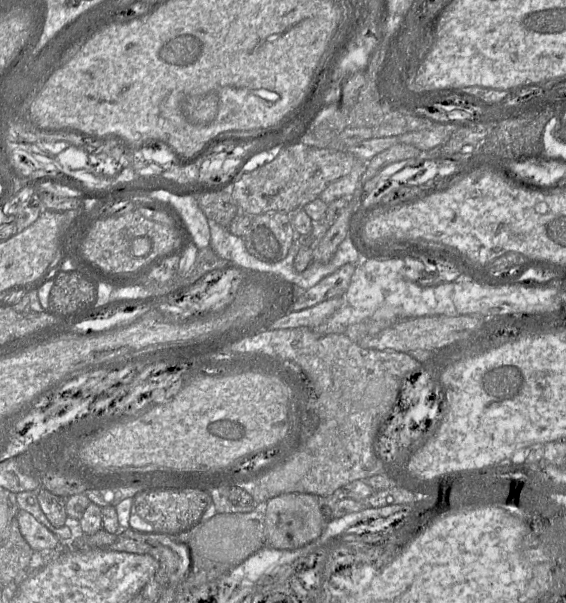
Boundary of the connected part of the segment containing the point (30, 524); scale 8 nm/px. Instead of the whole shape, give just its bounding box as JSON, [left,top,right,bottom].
[17,513,61,551]

